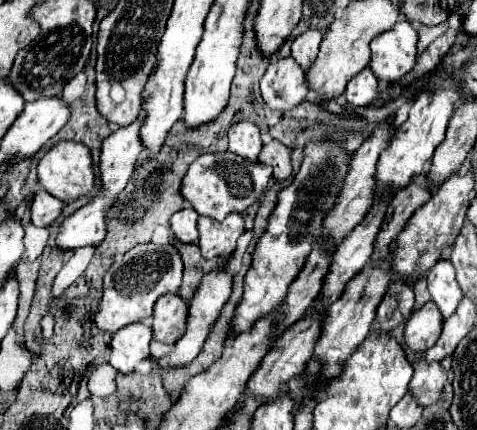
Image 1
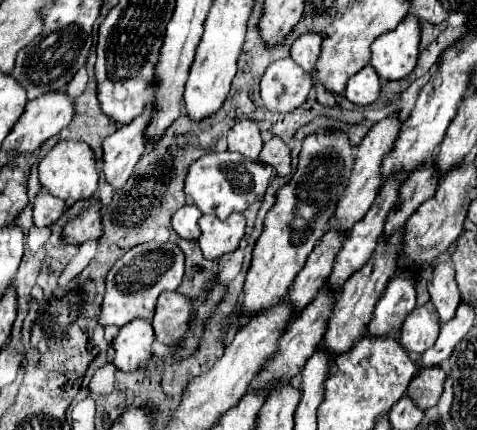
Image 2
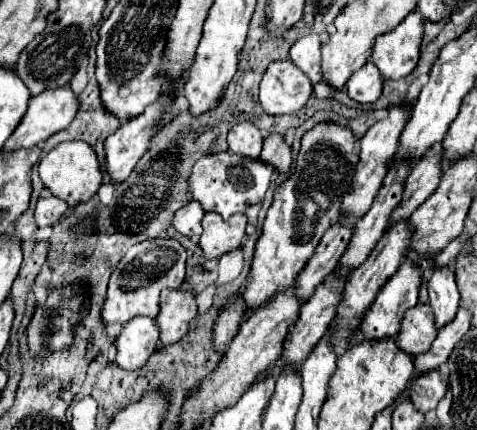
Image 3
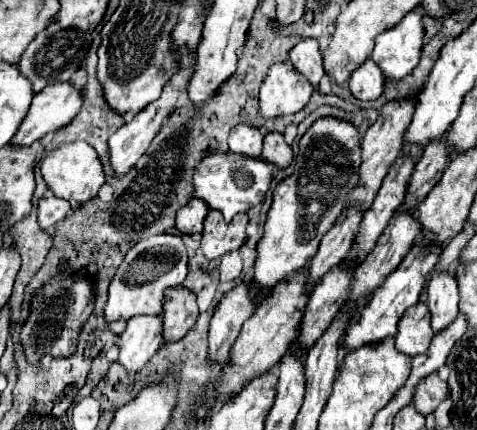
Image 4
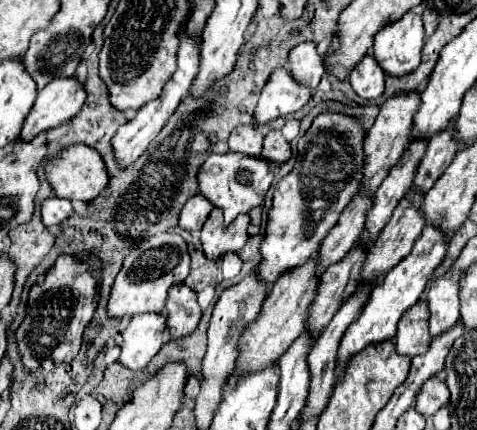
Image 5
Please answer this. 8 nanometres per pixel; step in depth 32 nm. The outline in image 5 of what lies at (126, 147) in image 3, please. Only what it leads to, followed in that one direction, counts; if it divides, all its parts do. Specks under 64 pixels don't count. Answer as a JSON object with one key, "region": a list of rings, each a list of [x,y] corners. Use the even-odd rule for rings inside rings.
{"region":[[[184,38],[180,42],[180,48],[178,48],[178,70],[174,72],[174,76],[166,82],[160,98],[148,102],[144,108],[140,108],[136,112],[136,116],[132,120],[128,120],[112,138],[112,150],[114,150],[114,160],[116,160],[116,166],[120,170],[128,168],[130,164],[134,164],[138,160],[140,154],[144,154],[144,150],[148,148],[148,144],[158,136],[158,132],[162,130],[162,126],[166,124],[166,120],[174,114],[174,110],[178,108],[182,96],[188,94],[190,90],[190,84],[194,80],[194,76],[198,74],[198,68],[200,68],[200,38],[198,40],[190,40],[190,38]]]}

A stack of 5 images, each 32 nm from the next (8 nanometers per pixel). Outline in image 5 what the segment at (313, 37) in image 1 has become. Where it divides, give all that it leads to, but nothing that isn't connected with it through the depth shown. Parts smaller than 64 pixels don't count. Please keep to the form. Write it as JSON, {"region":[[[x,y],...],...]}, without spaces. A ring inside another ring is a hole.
{"region":[[[302,42],[296,48],[290,50],[288,64],[292,70],[292,76],[310,86],[312,90],[318,88],[318,82],[324,74],[324,62],[316,50],[316,42]]]}

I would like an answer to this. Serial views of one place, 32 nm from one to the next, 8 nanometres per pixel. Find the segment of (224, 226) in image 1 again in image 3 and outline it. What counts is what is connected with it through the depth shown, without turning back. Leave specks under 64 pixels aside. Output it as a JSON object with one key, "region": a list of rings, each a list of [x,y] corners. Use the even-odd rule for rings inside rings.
{"region":[[[210,212],[202,218],[202,236],[200,236],[200,248],[208,260],[220,258],[226,252],[232,252],[240,248],[242,238],[246,236],[246,216],[236,214],[228,220],[222,220],[218,214]]]}

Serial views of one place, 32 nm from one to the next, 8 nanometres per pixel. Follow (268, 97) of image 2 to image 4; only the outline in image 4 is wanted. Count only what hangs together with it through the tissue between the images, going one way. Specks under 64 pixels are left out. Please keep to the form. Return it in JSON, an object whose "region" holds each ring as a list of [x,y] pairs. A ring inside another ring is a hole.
{"region":[[[274,64],[260,86],[260,114],[264,118],[294,114],[306,106],[312,92],[314,88],[292,68],[292,64]]]}

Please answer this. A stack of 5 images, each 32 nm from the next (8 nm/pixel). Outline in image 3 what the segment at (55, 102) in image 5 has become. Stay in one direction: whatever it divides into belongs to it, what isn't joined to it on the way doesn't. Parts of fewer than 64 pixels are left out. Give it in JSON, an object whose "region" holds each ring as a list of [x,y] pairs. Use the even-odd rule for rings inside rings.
{"region":[[[64,86],[64,88],[54,88],[54,90],[46,90],[42,92],[40,96],[32,98],[30,104],[28,104],[28,110],[24,114],[24,120],[20,120],[16,132],[12,132],[12,136],[8,138],[8,144],[4,144],[4,152],[14,152],[14,150],[20,150],[20,148],[34,148],[38,146],[42,140],[50,138],[52,134],[68,128],[68,124],[72,122],[72,118],[76,116],[78,112],[78,98],[74,96],[74,92]]]}

